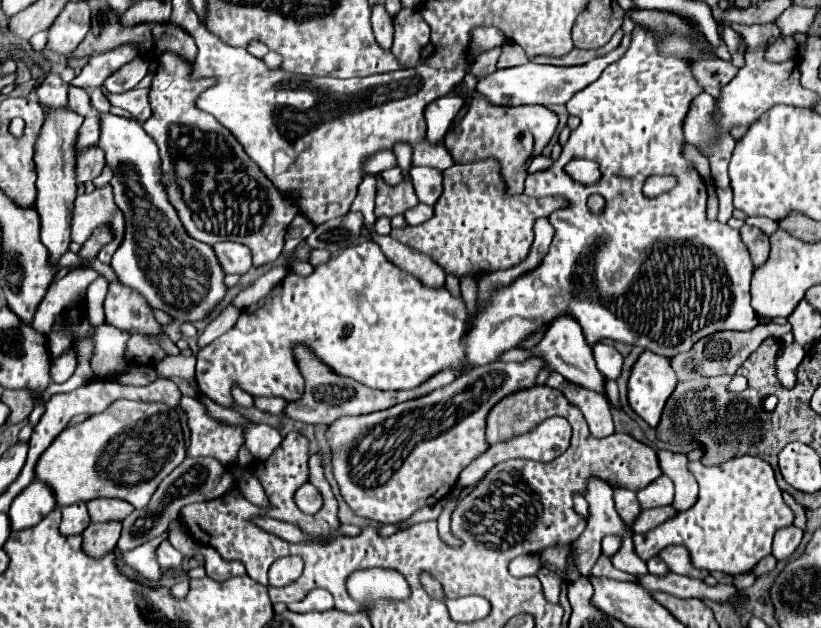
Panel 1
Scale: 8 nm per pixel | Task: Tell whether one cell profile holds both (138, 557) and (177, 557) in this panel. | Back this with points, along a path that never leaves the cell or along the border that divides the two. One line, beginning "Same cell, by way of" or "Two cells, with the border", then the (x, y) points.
Two cells, with the border (164, 572), (162, 569), (160, 569), (159, 563), (156, 561), (156, 549), (161, 545), (161, 542), (168, 540)

